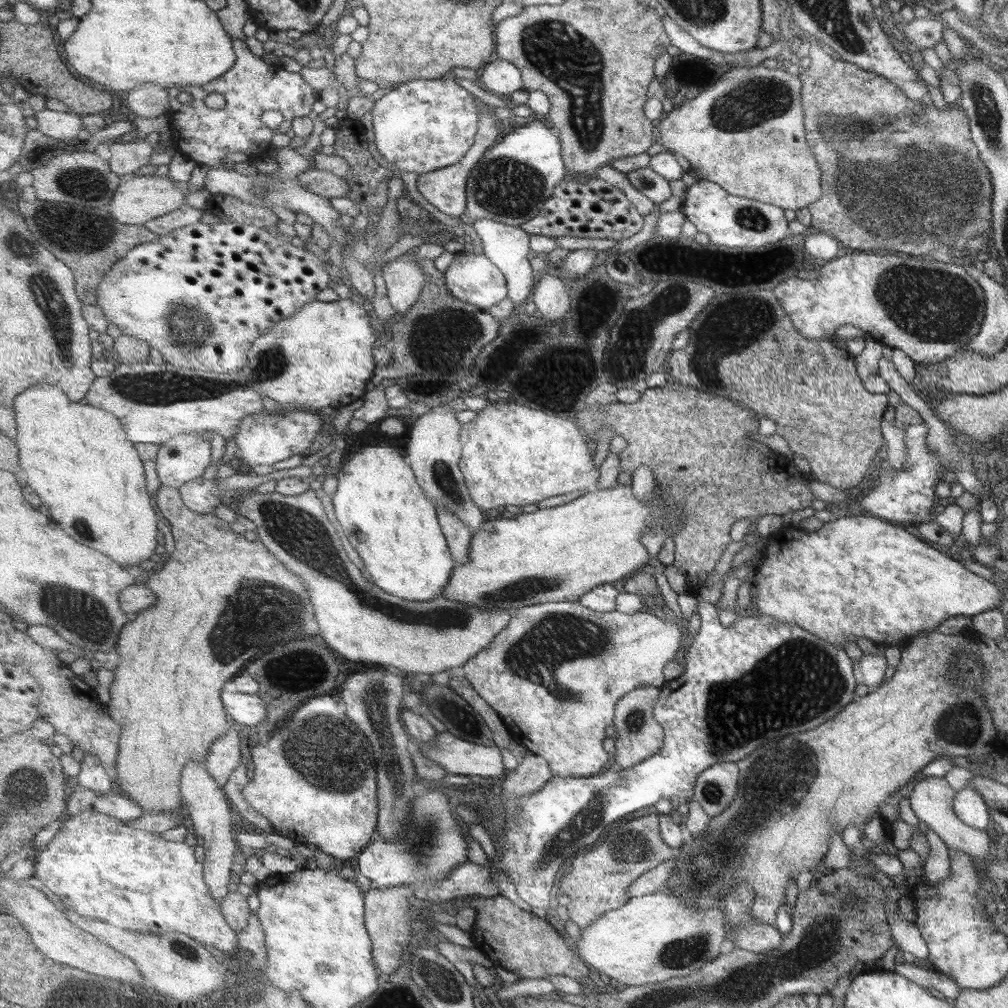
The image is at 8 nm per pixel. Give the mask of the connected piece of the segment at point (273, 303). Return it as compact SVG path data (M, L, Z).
M220 221L218 224L197 222L187 228L179 228L177 232L171 232L169 236L160 236L159 240L153 240L153 242L133 248L127 256L114 264L113 270L107 272L107 276L102 279L103 282L99 284L97 305L107 320L114 324L123 335L148 342L151 349L161 354L165 363L193 370L231 374L239 372L247 366L255 340L265 336L282 320L287 320L297 314L307 303L317 300L321 291L331 287L334 279L327 272L327 268L331 268L331 264L331 261L321 260L319 256L315 256L313 252L309 252L301 246L293 246L290 242L283 242L283 240L275 238L271 232L267 232L259 226L235 223L234 221Z

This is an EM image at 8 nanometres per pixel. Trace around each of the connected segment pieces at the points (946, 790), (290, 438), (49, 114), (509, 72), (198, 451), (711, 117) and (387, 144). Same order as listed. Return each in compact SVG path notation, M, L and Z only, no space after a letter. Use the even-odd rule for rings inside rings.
M927 775L921 777L910 790L908 794L910 808L915 818L918 819L919 825L935 832L935 835L944 842L949 850L959 850L977 860L985 860L989 850L989 836L984 831L977 831L961 823L954 815L952 800L955 793L956 791L945 782L943 777Z
M291 409L282 414L282 416L273 416L266 412L248 415L238 426L238 431L234 439L240 446L241 457L245 461L245 464L249 464L249 469L254 466L259 466L259 464L273 466L273 464L277 464L281 460L287 460L287 458L295 456L295 454L305 455L307 450L314 448L317 445L315 438L321 434L321 426L323 426L324 421L325 418L319 417L318 411L309 409Z
M49 109L35 114L37 128L50 138L59 140L72 139L84 127L81 117L75 112L58 112Z
M499 58L485 66L480 81L498 96L510 95L524 88L522 72L512 62Z
M179 434L160 445L156 467L161 487L181 488L189 481L199 479L212 464L213 445L201 434Z
M749 62L737 67L733 67L718 76L712 85L702 90L700 94L690 95L690 100L684 102L678 109L671 114L665 115L661 119L661 125L658 130L660 141L668 148L669 151L676 153L680 159L685 162L688 169L699 176L700 179L714 181L720 185L728 193L732 193L738 197L747 197L751 200L762 201L765 204L778 205L778 208L784 210L796 211L798 209L808 208L811 203L821 198L821 188L819 188L819 168L813 160L813 154L809 150L809 146L803 140L803 111L801 110L802 98L799 96L802 84L799 84L799 77L787 74L787 71L779 69L765 68L761 64L755 65Z
M452 78L412 80L374 102L374 142L393 168L427 174L457 164L470 151L478 135L481 110L477 98Z

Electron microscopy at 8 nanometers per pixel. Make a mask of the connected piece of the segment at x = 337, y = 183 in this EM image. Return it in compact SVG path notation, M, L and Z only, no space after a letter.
M313 168L309 171L302 172L298 179L305 184L309 192L314 192L319 196L327 198L346 197L350 192L350 186L347 180L341 176L335 176L331 172L317 170Z

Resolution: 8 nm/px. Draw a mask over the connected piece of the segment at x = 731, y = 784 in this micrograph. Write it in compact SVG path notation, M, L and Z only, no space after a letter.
M725 762L707 768L698 776L694 799L703 807L704 814L715 816L729 804L735 796L737 778L737 766Z

